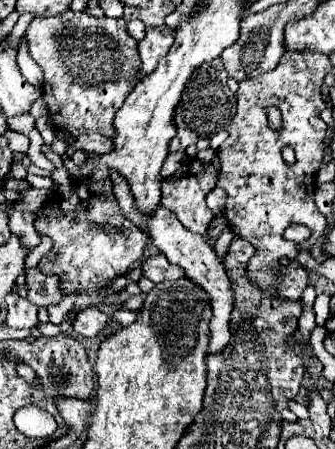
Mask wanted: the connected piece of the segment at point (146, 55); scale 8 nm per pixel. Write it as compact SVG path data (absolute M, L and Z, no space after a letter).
M146 28L146 36L138 42L138 52L142 58L142 74L148 74L148 70L156 68L156 62L160 62L168 50L174 44L174 30L170 28Z

